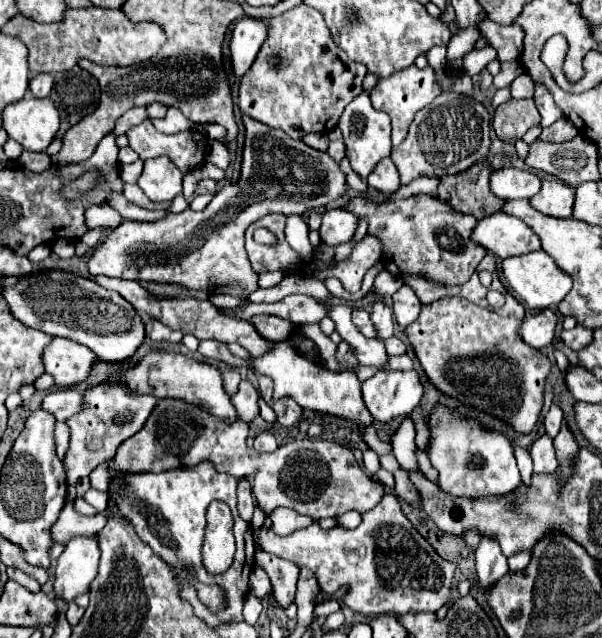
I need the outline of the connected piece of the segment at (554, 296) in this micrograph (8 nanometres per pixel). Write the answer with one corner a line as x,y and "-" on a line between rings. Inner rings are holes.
544,251
520,255
520,257
508,257
502,261
502,273
508,283
508,289
518,297
526,307
530,309
544,309
544,307
556,307
572,289
572,277
564,273
552,257

